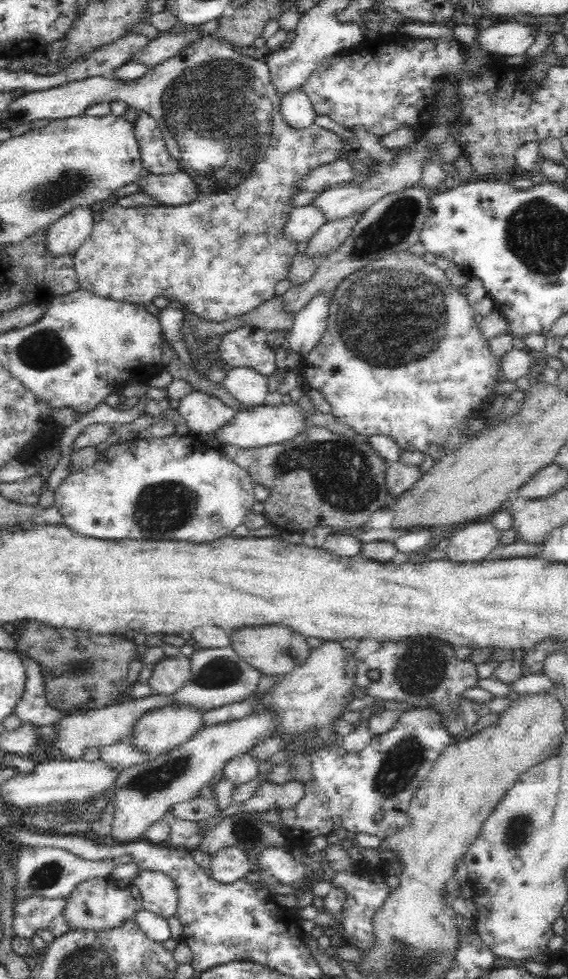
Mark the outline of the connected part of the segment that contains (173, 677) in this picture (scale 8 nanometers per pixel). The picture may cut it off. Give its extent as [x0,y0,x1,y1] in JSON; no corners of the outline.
[148,651,190,695]

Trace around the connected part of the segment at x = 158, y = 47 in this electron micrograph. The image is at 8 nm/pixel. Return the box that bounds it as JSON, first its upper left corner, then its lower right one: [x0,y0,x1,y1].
[124,33,200,67]

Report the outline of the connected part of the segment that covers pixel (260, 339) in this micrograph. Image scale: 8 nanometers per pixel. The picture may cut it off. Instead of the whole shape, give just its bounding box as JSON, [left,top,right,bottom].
[219,326,278,377]

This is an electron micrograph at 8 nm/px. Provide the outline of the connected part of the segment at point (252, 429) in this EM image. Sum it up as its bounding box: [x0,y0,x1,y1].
[211,403,308,450]

